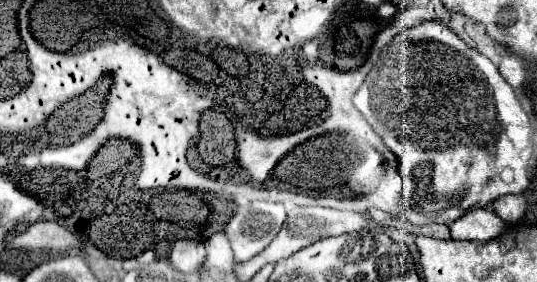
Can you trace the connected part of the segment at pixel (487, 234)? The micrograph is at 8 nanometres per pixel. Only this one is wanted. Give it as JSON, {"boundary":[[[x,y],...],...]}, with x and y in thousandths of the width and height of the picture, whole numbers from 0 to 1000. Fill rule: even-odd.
{"boundary":[[[881,741],[881,748],[870,748],[870,762],[855,770],[836,812],[844,848],[914,855],[937,833],[937,819],[944,819],[948,805],[952,791],[922,762],[918,741]]]}

